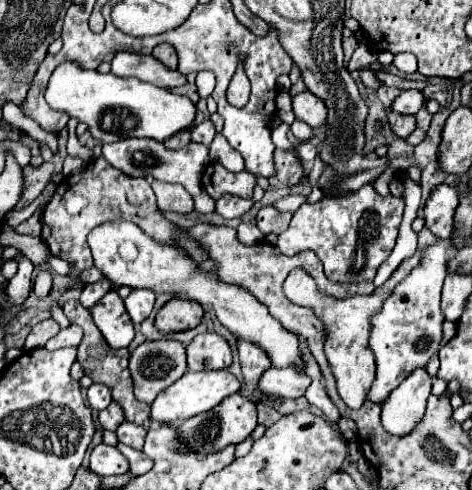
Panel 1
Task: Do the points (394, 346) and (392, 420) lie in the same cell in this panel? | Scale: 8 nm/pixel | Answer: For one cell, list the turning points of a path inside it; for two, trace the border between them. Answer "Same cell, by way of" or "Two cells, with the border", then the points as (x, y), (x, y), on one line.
Two cells, with the border (381, 406), (387, 401), (391, 392), (416, 369), (427, 369)

